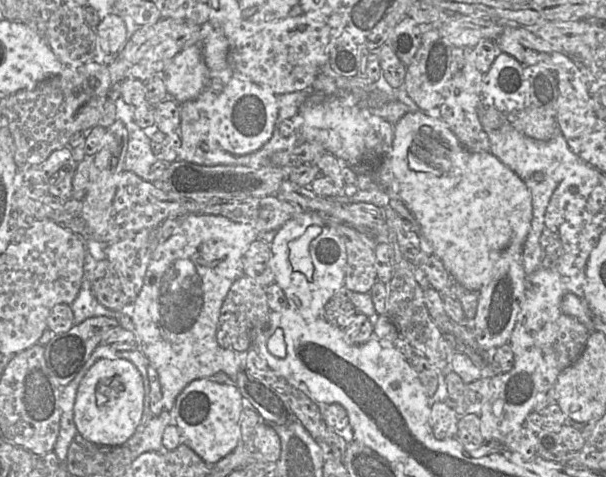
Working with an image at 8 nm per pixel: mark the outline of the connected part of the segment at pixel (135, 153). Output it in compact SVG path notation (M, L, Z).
M143 130L129 134L124 169L135 173L143 180L149 181L152 164L158 158L151 151L151 140Z

